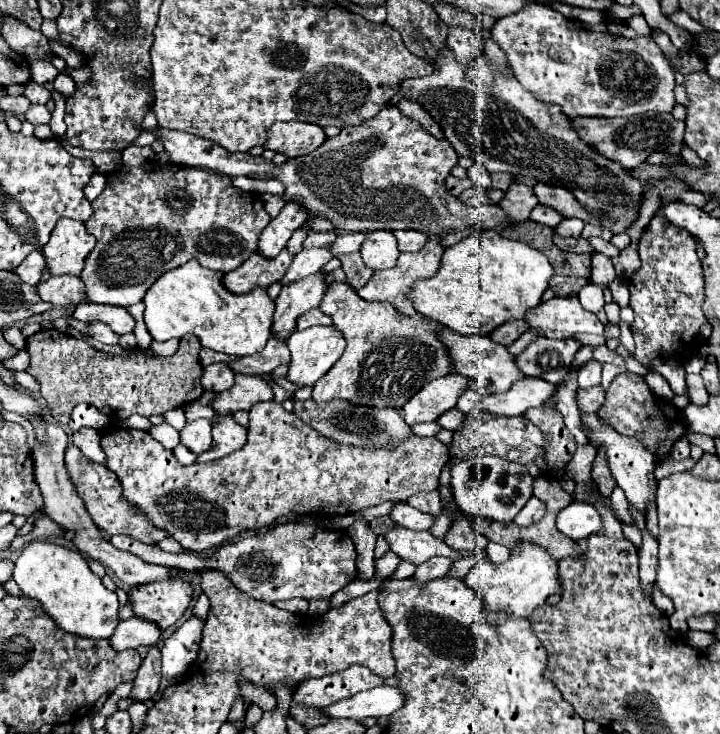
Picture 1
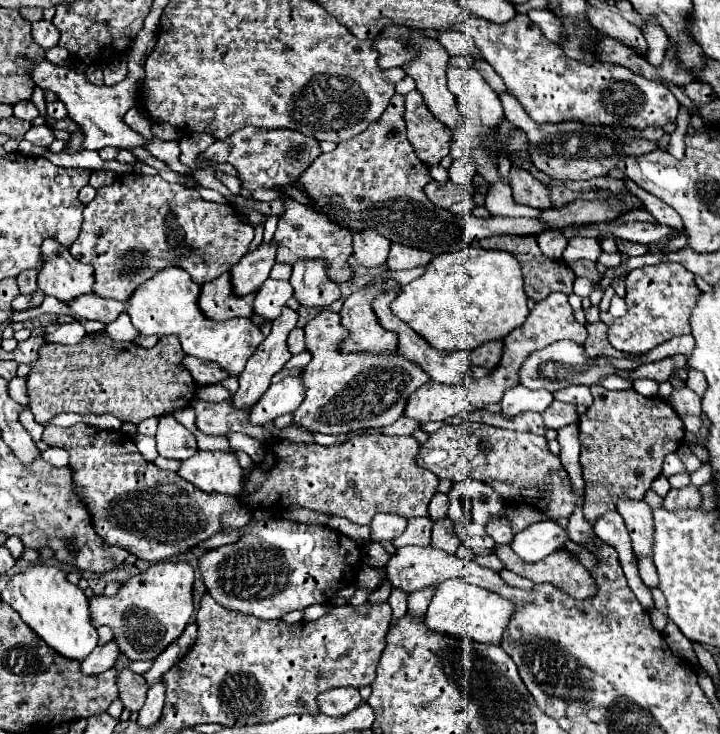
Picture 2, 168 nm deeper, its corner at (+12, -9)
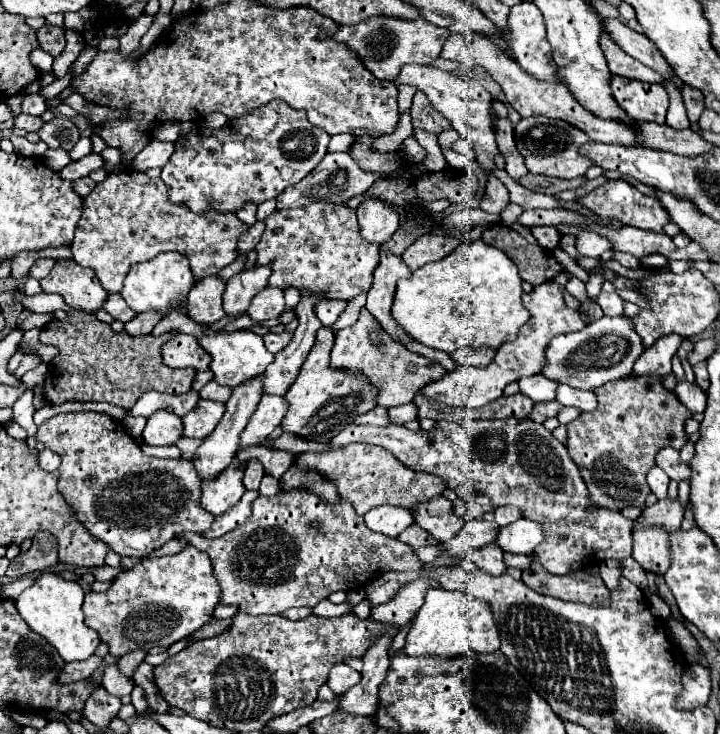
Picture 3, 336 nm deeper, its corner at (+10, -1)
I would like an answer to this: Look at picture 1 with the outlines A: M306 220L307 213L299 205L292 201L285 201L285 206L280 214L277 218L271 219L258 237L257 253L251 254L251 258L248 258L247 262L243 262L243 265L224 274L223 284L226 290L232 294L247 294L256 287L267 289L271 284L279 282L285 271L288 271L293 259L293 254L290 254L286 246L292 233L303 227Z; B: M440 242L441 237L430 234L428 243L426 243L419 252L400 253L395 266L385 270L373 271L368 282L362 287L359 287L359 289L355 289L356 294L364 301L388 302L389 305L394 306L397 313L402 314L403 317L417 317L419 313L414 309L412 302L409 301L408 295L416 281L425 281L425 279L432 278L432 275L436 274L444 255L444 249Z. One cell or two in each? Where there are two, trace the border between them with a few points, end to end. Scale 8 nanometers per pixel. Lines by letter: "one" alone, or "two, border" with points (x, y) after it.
A: two, border (285, 247), (274, 257), (270, 258), (257, 253)
B: one

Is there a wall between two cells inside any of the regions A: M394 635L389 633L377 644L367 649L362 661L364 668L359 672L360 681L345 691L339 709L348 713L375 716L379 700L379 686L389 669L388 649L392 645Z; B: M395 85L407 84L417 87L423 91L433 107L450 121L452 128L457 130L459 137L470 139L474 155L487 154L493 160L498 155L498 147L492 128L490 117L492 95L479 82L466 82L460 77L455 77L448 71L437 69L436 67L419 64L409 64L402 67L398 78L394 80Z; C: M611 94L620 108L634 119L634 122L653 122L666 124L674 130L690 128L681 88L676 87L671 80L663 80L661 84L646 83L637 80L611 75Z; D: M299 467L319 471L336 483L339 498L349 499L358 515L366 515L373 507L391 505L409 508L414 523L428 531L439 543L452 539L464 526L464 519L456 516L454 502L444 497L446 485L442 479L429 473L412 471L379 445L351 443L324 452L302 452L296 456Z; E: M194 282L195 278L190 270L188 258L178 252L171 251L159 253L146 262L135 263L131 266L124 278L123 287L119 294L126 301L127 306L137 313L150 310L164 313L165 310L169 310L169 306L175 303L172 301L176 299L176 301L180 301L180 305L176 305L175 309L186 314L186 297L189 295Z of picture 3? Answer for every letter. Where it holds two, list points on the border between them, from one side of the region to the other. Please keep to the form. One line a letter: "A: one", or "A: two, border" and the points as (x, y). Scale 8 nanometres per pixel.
A: one
B: one
C: two, border (661, 84), (668, 95), (665, 123)
D: two, border (442, 495), (438, 494), (421, 502), (414, 503), (409, 508)
E: one

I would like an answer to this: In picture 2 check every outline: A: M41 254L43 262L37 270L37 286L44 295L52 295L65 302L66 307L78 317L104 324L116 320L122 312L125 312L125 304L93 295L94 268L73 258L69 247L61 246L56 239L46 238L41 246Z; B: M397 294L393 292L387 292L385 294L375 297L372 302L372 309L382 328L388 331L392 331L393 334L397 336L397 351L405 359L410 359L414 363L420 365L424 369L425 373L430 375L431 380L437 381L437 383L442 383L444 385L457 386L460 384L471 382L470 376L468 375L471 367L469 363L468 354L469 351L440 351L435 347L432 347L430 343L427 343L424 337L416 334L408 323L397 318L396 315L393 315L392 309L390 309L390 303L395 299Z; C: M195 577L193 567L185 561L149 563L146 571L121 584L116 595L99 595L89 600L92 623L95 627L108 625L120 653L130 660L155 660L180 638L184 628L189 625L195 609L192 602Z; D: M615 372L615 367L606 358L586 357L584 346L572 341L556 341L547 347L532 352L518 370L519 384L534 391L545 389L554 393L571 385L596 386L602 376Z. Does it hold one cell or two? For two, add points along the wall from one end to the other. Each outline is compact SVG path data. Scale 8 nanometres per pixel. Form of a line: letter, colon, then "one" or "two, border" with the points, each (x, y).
A: two, border (92, 294), (80, 294), (65, 302)
B: one
C: one
D: one

